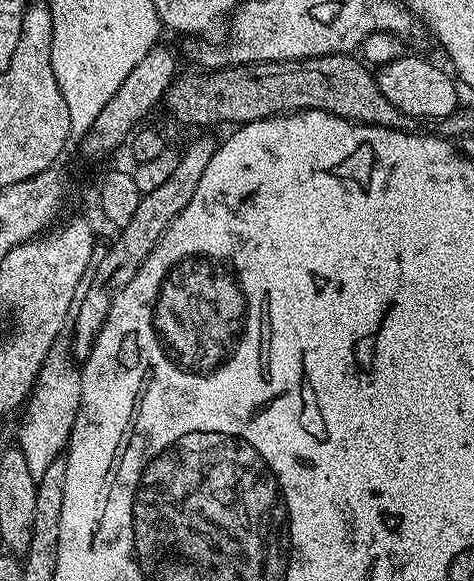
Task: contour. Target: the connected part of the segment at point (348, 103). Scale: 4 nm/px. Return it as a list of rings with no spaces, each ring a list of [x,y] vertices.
[[[350,53],[321,55],[304,61],[256,61],[249,65],[228,65],[226,69],[195,72],[199,73],[184,72],[176,76],[165,96],[168,111],[185,125],[219,125],[222,121],[247,125],[250,121],[280,117],[282,113],[300,113],[303,109],[320,109],[346,121],[380,125],[386,129],[410,130],[413,125],[412,118],[399,113],[397,107],[381,95],[376,74],[358,56]]]

